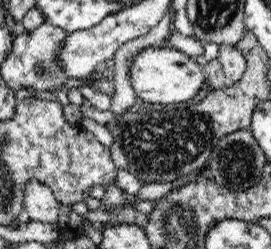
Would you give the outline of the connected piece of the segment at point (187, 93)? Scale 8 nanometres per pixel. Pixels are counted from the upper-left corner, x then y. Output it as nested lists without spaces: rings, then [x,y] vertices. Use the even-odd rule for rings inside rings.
[[[167,45],[161,48],[151,46],[134,56],[129,77],[140,101],[161,103],[161,105],[182,103],[193,99],[205,87],[206,82],[203,66],[194,57]]]

